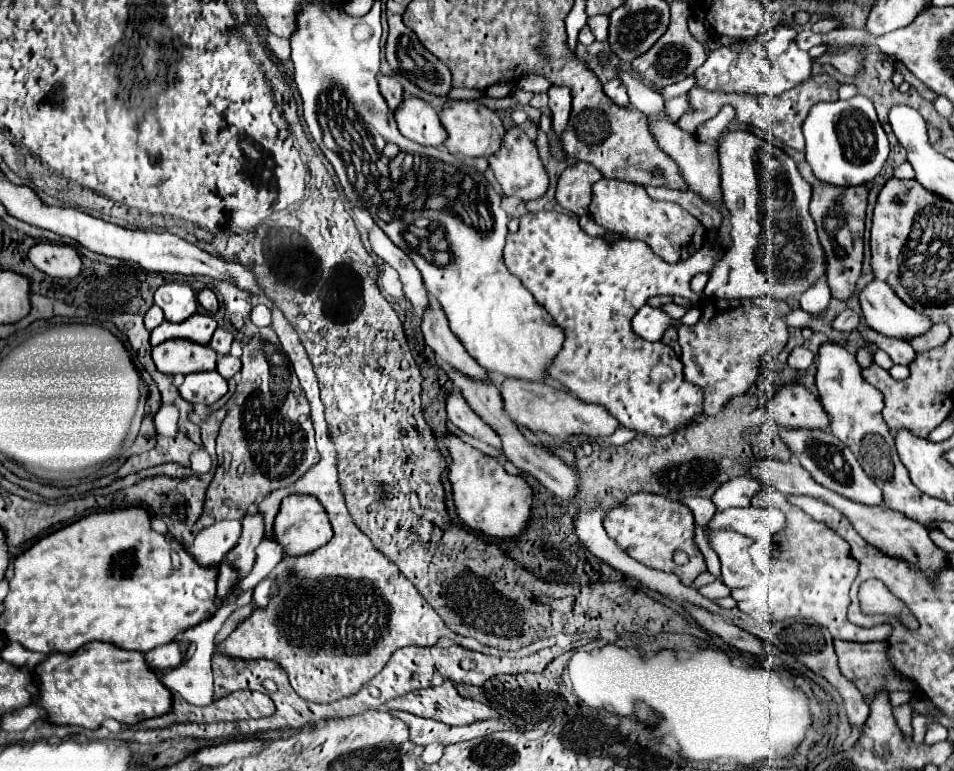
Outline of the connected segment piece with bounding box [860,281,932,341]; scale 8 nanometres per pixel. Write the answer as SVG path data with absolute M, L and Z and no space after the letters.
M872 281L860 293L860 305L866 325L886 337L908 341L932 329L932 321L896 297L884 281Z

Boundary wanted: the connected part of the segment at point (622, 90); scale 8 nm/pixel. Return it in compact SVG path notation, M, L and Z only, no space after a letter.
M612 79L604 85L604 93L616 103L616 105L622 105L626 107L628 105L628 95L626 95L626 87L618 81L618 79Z

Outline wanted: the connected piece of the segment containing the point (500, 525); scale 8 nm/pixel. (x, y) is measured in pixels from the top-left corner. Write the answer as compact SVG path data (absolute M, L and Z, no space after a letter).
M456 435L444 437L444 445L450 451L450 483L456 499L458 517L464 525L476 533L494 539L518 537L532 509L532 489L520 475L508 475L500 463L494 463L488 455L476 451L474 447L460 441Z

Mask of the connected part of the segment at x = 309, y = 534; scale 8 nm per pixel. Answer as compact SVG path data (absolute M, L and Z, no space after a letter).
M288 495L282 505L280 511L276 515L274 521L274 535L272 539L282 545L284 555L308 555L316 549L320 549L322 545L326 545L326 541L332 537L332 527L328 521L328 515L324 513L324 507L320 505L320 501L316 501L314 497L306 497L306 495Z

